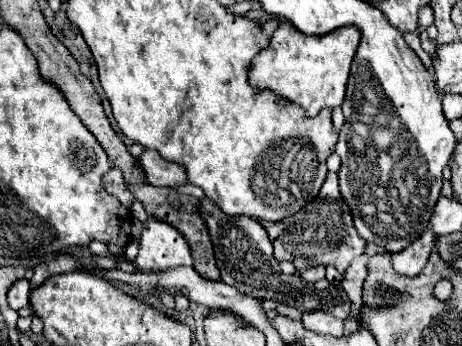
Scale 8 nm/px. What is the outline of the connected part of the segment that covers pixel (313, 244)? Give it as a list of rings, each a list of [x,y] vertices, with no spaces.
[[[329,172],[325,184],[321,186],[321,192],[313,202],[309,202],[301,212],[289,216],[287,220],[281,222],[261,222],[273,242],[275,248],[275,258],[289,260],[295,264],[299,272],[323,264],[329,266],[333,264],[341,274],[347,270],[351,260],[365,250],[365,240],[359,238],[357,230],[353,228],[353,218],[339,194],[339,184],[337,184],[337,174]]]

